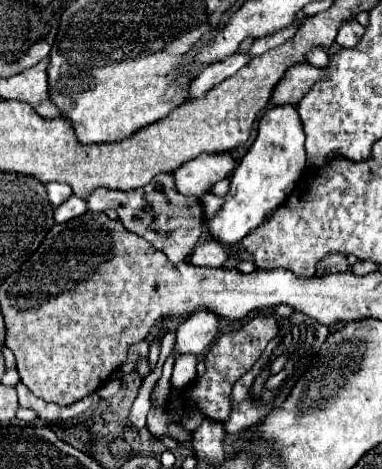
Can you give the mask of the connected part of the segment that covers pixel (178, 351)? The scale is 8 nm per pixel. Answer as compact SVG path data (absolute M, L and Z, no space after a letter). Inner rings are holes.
M197 311L189 315L179 327L173 345L173 357L201 355L217 333L217 317L211 311Z

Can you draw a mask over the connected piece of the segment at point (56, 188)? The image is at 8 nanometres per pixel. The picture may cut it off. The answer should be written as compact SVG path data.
M47 183L47 195L51 199L53 207L59 207L63 201L67 201L73 191L71 187L67 187L67 183Z

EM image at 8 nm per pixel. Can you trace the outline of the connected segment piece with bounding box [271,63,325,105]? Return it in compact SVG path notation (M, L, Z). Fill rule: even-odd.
M297 63L289 67L283 75L283 79L273 89L271 101L273 105L283 103L299 103L299 99L317 83L323 79L323 69L317 69L309 63Z

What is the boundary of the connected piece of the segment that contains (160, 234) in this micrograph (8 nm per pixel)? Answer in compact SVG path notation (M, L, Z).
M159 173L151 183L147 183L141 189L133 191L111 191L111 189L95 189L87 197L89 211L107 211L115 209L119 213L119 221L129 229L135 231L139 237L147 239L155 249L163 251L171 263L185 261L187 255L195 249L199 243L201 231L203 231L203 213L199 199L185 197L175 191L173 177L169 173Z

